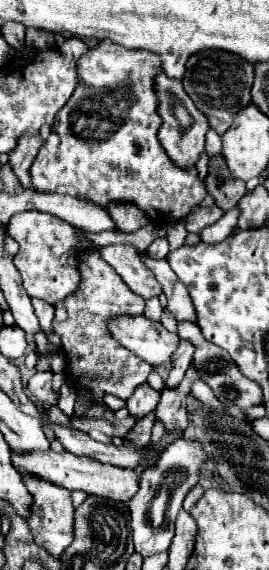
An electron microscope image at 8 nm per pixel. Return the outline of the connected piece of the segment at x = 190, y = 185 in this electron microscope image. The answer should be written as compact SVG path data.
M99 41L97 47L89 49L87 55L83 55L79 59L79 85L73 93L73 97L65 103L65 107L57 113L55 117L55 123L51 127L51 135L49 139L43 143L43 147L39 149L33 165L31 165L31 183L37 191L43 191L43 193L67 193L67 195L73 195L73 197L81 197L81 199L91 199L99 205L107 205L109 201L129 201L129 203L135 203L139 209L143 209L153 223L163 223L163 225L169 225L169 223L179 223L183 221L193 209L197 209L201 205L201 201L207 197L207 189L205 189L205 183L203 179L199 177L197 169L191 167L191 169L179 169L177 165L171 165L171 161L167 161L167 151L163 149L163 145L159 143L157 139L157 131L161 127L161 117L157 115L157 95L155 95L155 89L153 89L153 83L155 83L155 73L159 73L161 69L161 59L153 53L147 53L147 51L133 51L133 49L123 49L121 45L115 45L113 41Z

